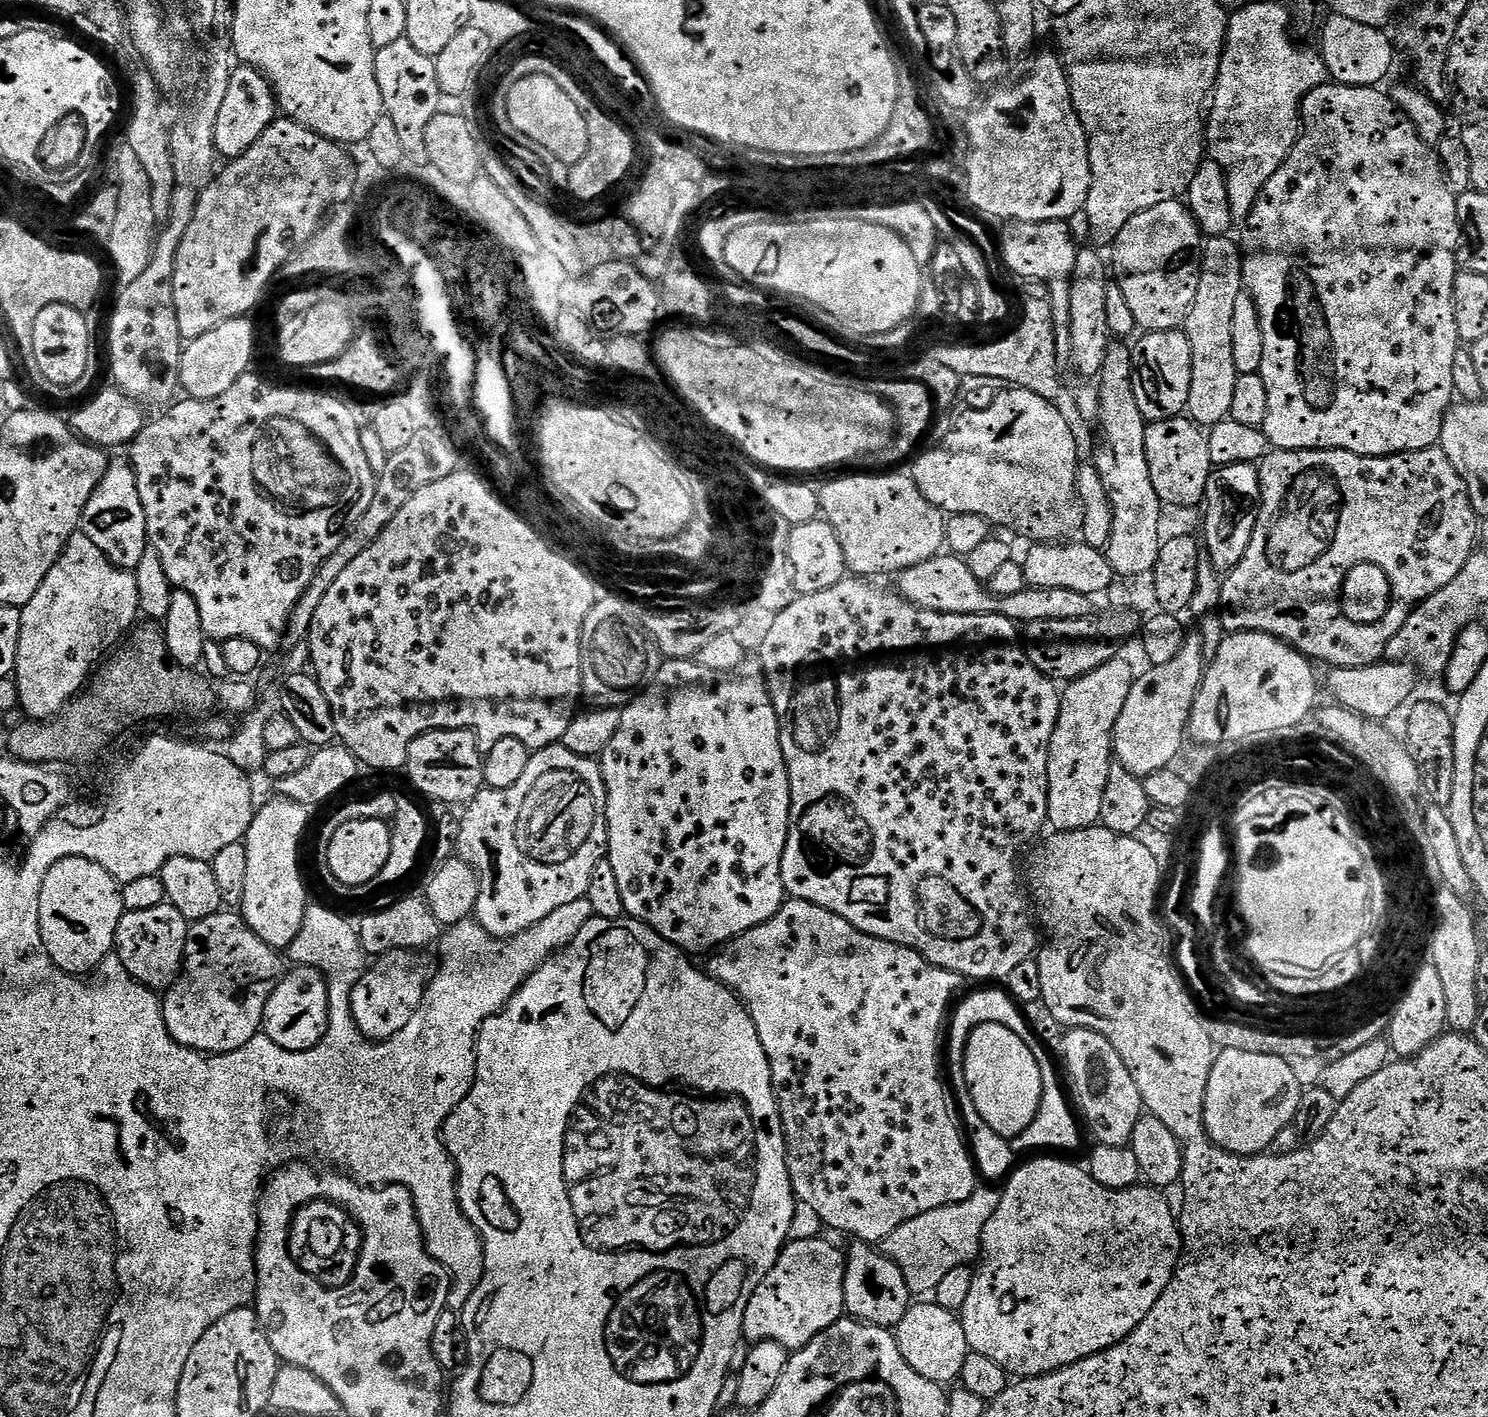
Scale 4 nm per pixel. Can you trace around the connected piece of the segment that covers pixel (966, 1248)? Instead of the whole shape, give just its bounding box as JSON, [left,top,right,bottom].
[884,1186,1000,1293]

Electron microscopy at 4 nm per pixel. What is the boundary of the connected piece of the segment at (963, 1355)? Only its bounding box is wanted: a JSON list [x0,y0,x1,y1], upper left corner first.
[894,1302,970,1386]

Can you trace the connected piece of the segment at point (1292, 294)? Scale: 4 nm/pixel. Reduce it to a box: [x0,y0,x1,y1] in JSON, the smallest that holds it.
[1242,82,1462,456]

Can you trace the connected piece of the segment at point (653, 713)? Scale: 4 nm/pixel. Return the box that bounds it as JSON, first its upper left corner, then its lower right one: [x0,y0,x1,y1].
[598,659,790,954]

